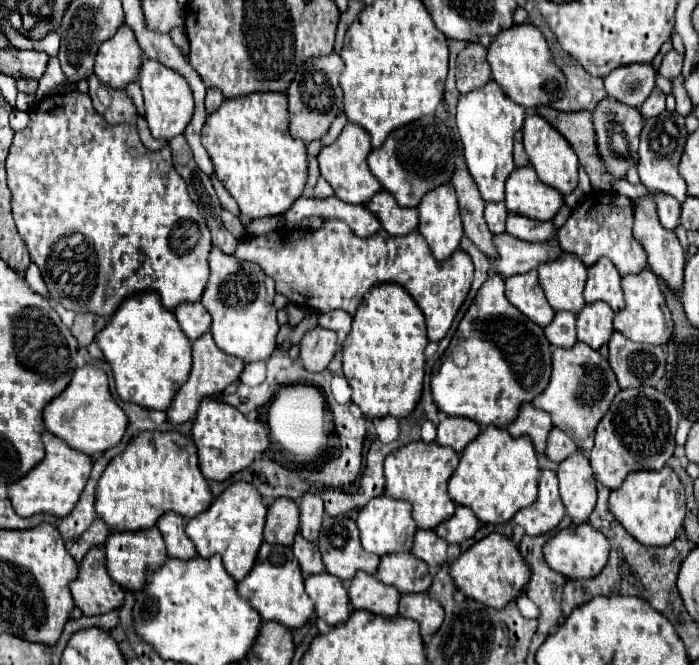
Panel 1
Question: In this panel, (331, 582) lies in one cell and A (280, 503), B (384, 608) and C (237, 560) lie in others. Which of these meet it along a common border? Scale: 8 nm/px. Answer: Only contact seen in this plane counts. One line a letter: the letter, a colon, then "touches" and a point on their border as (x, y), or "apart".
A: apart
B: touches (347, 597)
C: apart

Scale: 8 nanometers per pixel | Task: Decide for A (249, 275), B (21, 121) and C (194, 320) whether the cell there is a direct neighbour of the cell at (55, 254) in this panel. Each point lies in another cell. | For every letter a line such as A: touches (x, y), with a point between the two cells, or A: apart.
A: touches (209, 273)
B: touches (27, 124)
C: touches (185, 301)

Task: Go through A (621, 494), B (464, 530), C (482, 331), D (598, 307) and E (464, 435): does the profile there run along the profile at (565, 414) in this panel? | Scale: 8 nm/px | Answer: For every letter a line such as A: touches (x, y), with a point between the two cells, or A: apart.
A: apart
B: apart
C: touches (549, 378)
D: touches (587, 344)
E: apart

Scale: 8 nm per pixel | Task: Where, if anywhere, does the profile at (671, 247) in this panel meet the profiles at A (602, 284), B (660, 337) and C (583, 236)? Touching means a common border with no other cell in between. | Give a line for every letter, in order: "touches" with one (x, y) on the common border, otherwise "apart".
A: apart
B: touches (654, 272)
C: touches (636, 237)

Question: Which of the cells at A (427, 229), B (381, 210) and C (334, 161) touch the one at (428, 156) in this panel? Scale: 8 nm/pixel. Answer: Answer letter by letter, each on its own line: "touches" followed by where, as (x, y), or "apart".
A: touches (430, 190)
B: touches (396, 201)
C: touches (371, 172)

